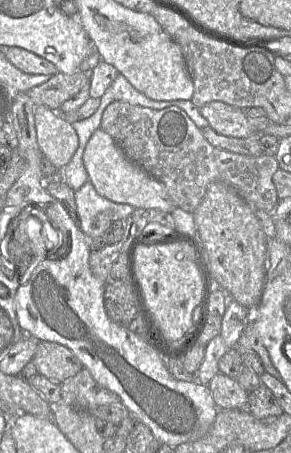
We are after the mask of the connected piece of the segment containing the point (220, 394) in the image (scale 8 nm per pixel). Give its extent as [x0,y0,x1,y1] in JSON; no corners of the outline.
[208,373,248,410]

